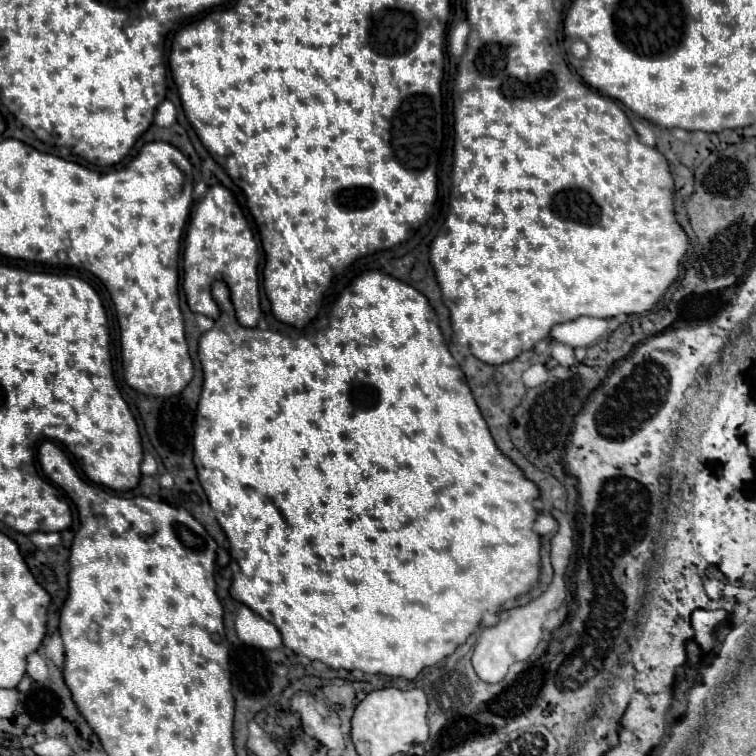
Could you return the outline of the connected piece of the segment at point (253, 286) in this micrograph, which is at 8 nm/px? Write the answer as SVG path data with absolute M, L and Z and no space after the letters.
M223 186L209 188L203 202L197 204L195 214L187 226L185 234L185 252L183 252L183 290L187 304L193 312L199 312L207 318L217 318L219 308L211 298L213 266L219 272L219 278L231 290L231 302L235 308L237 322L245 328L257 326L261 316L259 310L259 248L253 238L253 230L247 224L243 210L237 206L233 194Z

